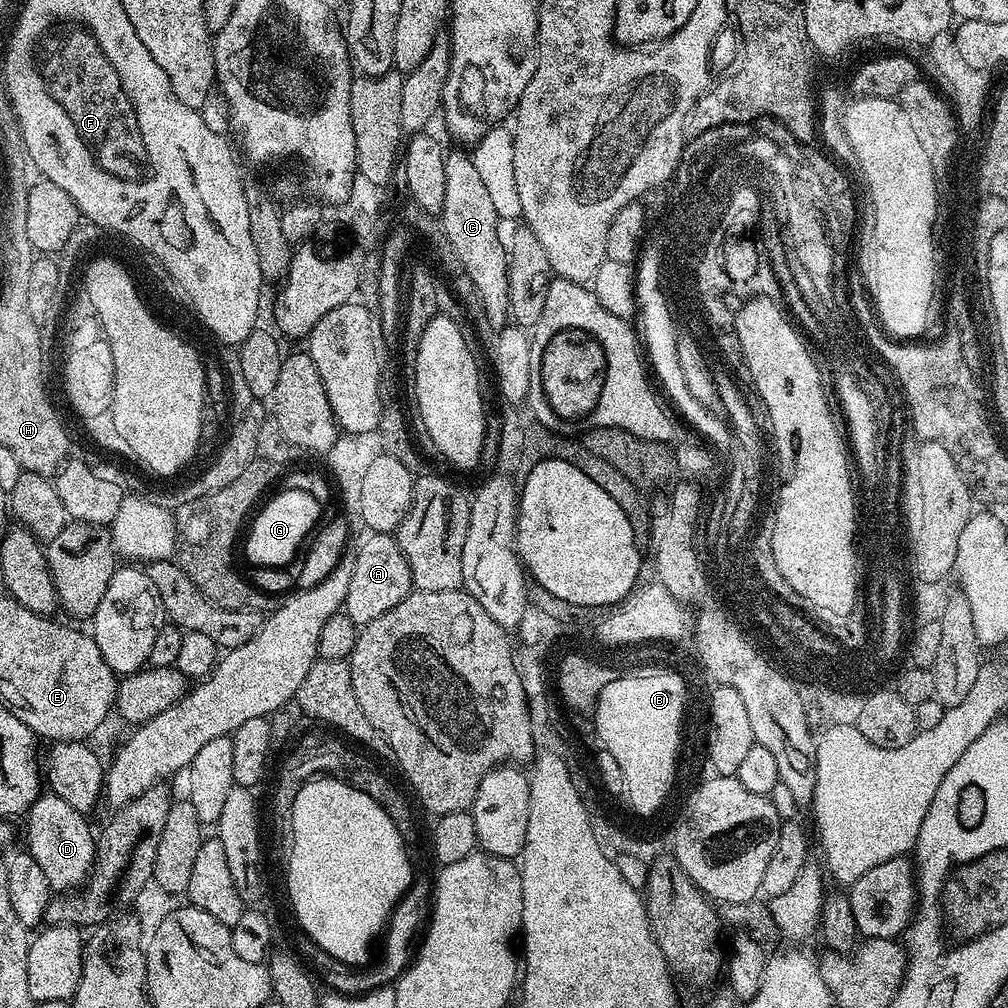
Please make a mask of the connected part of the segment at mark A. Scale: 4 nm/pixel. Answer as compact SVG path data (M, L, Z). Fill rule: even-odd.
M374 532L365 535L365 540L357 546L352 556L354 574L350 574L350 590L346 590L343 611L358 626L374 622L386 610L398 606L402 598L412 591L412 575L410 566L396 544L395 535L386 532Z

